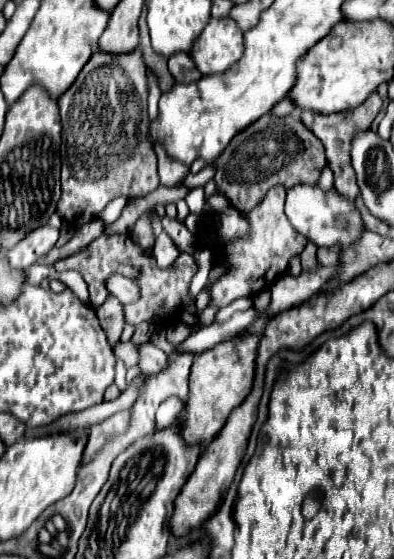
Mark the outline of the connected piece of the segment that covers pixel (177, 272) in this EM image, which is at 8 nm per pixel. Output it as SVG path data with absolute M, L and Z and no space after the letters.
M101 235L95 241L91 241L89 245L85 245L79 253L59 259L55 263L55 269L67 271L67 269L75 269L83 275L87 287L89 287L89 305L93 309L97 309L97 305L103 305L105 299L109 297L109 291L105 287L107 279L111 275L123 275L123 277L131 277L140 288L141 297L131 305L123 305L123 312L126 324L137 326L139 321L149 320L154 316L159 308L163 306L165 309L165 319L173 319L179 313L191 313L191 315L199 315L197 307L195 307L195 299L189 295L189 283L193 279L193 275L197 273L197 263L195 257L189 253L181 253L177 257L177 261L169 267L169 269L159 269L156 260L151 258L147 251L143 251L129 235Z

